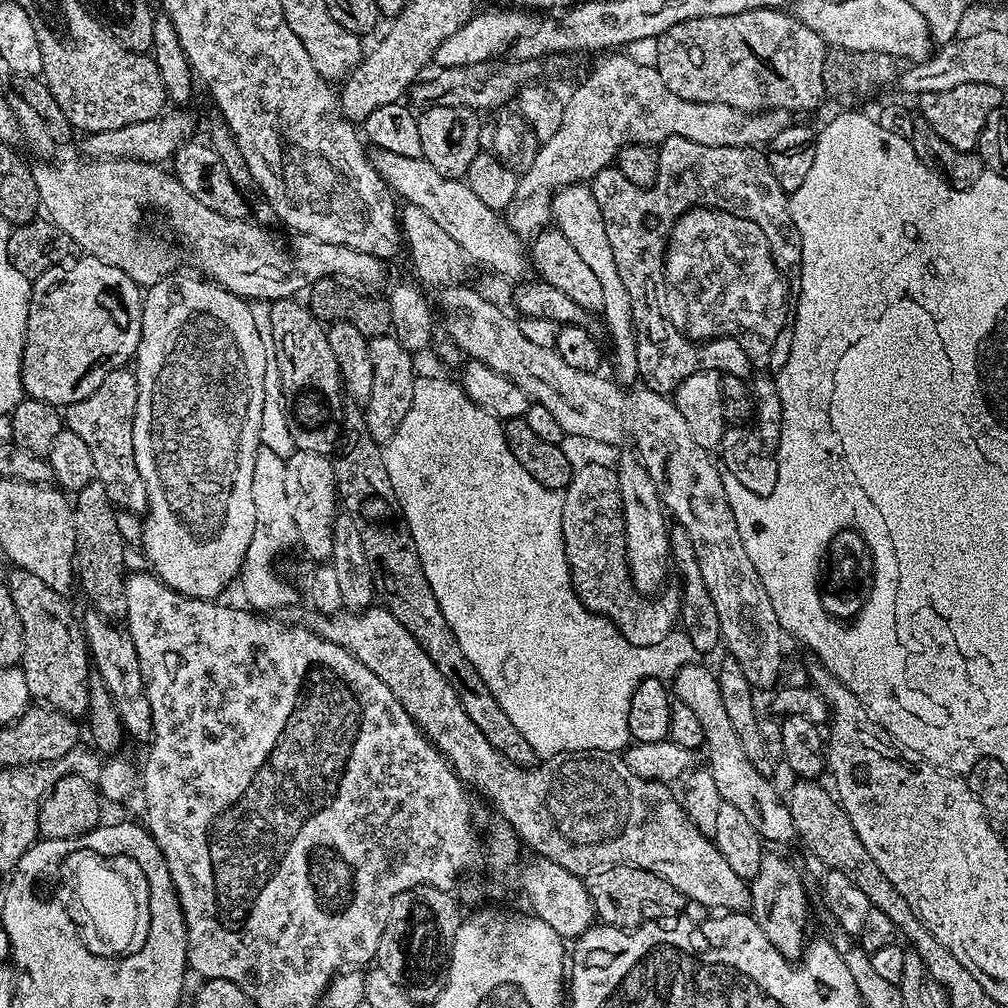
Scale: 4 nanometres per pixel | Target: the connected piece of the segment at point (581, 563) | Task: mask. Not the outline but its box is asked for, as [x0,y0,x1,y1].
[562,464,680,646]

